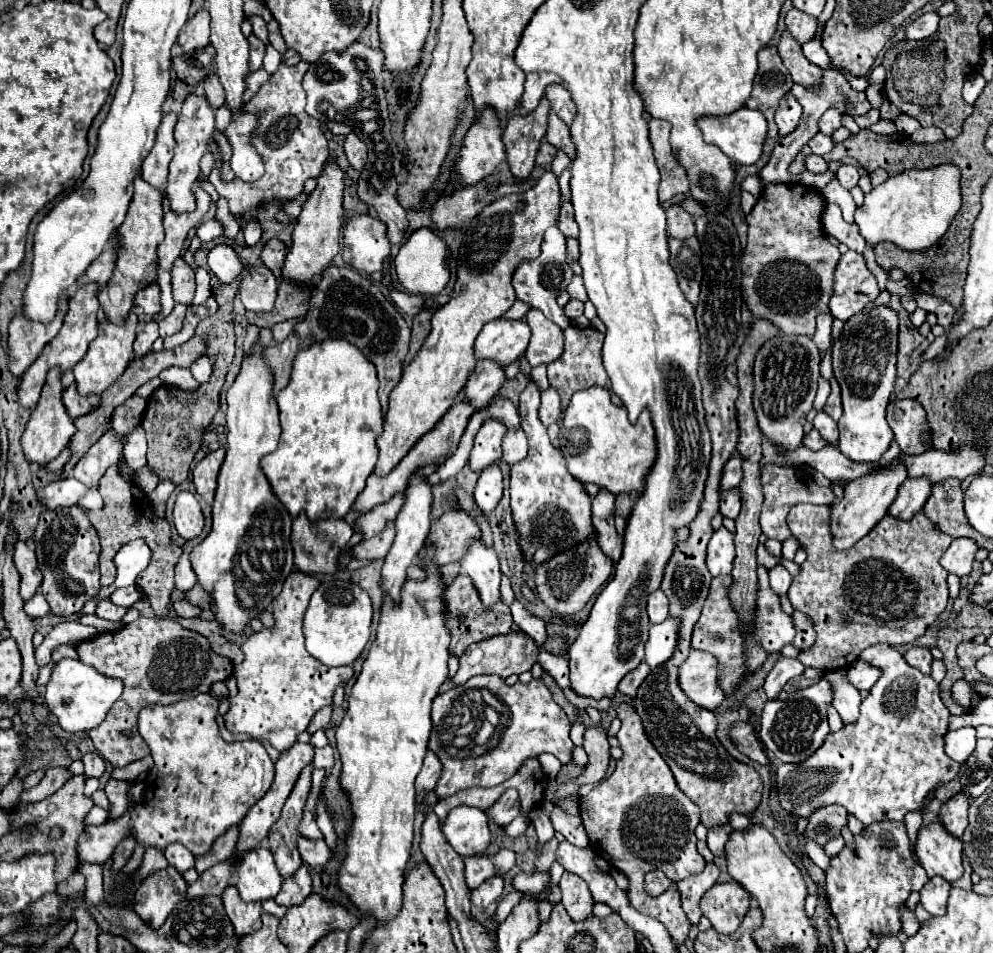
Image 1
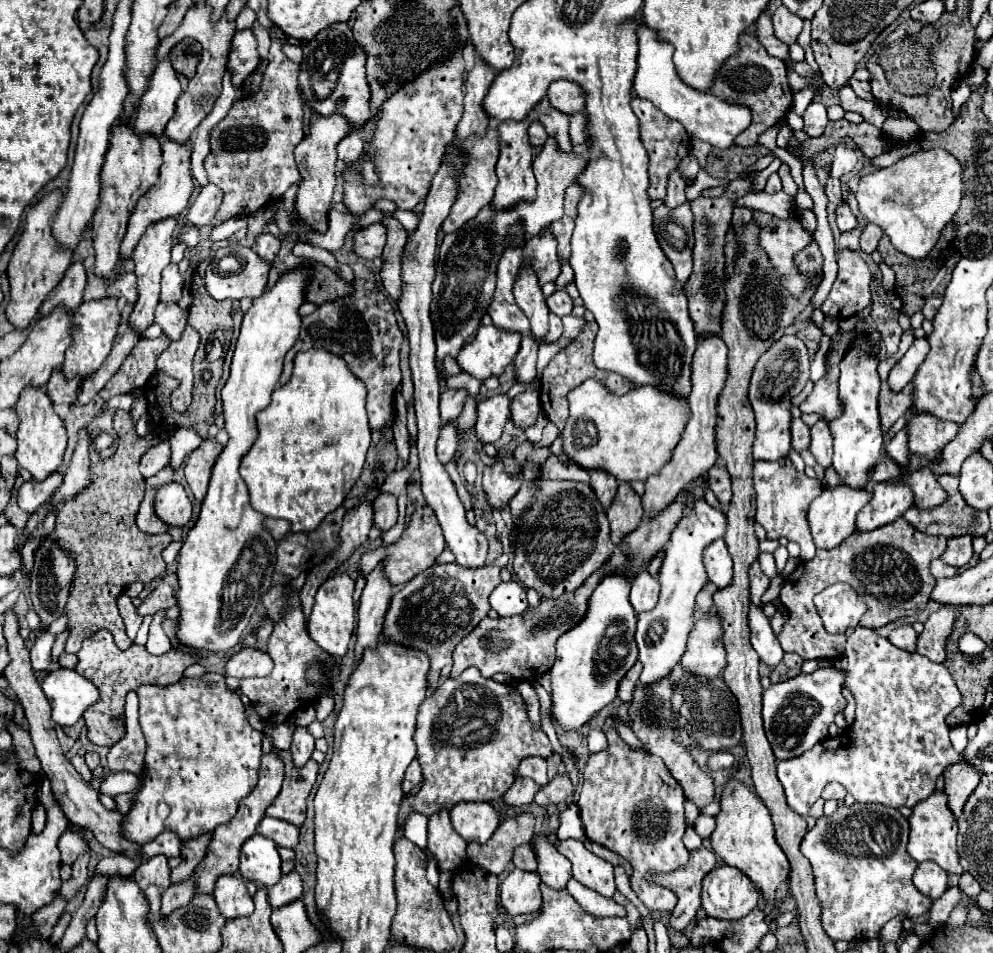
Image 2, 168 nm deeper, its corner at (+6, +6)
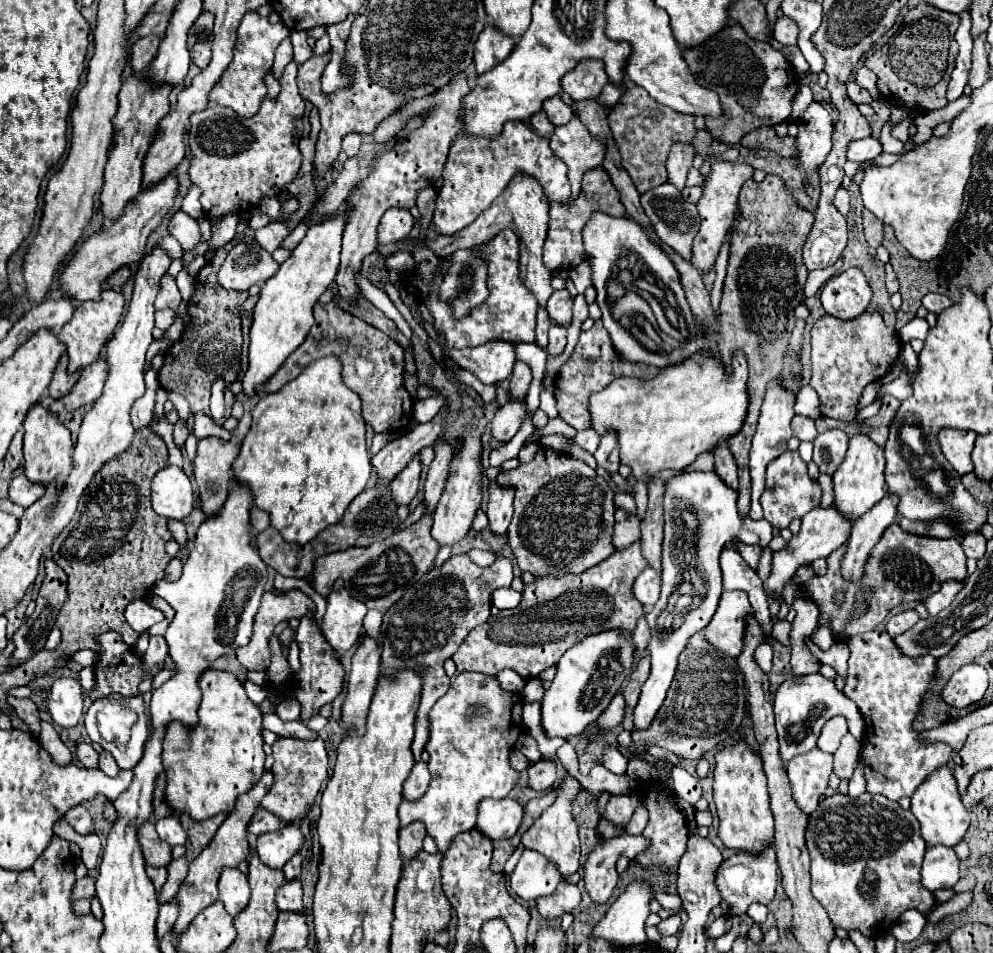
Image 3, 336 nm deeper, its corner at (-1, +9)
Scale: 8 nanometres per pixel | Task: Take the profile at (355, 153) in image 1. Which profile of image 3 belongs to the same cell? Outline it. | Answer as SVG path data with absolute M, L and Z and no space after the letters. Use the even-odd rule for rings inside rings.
M349 133L343 139L343 151L347 153L347 157L355 157L355 153L359 151L359 147L361 147L361 135L359 133Z

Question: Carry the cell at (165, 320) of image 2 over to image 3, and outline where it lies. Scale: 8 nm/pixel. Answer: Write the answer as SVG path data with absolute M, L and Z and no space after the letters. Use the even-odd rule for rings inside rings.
M170 308L158 310L155 312L155 326L159 327L161 331L167 331L167 327L173 325L175 317L177 317L177 311L175 310Z

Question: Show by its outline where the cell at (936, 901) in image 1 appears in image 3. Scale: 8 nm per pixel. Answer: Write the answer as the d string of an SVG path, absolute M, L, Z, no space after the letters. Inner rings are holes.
M941 845L927 849L921 867L921 881L929 891L953 889L959 881L959 859L955 851Z

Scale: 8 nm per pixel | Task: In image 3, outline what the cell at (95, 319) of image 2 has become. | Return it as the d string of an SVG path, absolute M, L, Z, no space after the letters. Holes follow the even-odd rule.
M103 291L99 301L83 301L77 305L73 319L69 323L63 325L63 329L57 333L59 341L63 341L67 345L67 355L69 355L69 373L75 373L77 369L83 369L91 363L95 363L99 359L101 349L107 345L107 341L111 339L121 313L125 307L125 299L119 291Z

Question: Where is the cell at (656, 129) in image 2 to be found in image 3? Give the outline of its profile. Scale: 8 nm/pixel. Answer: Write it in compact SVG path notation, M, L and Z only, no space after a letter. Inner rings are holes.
M637 85L627 87L619 103L609 113L609 127L617 141L623 167L629 171L639 193L647 193L649 189L667 183L665 161L669 157L671 145L693 143L693 137L695 137L693 121L695 121L693 117L683 117L681 113L675 113L673 109L667 109L659 105L657 101L651 101L645 89L639 89Z

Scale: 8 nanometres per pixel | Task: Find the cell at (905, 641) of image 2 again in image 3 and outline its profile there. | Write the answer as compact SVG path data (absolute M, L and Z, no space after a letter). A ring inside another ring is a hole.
M913 609L903 611L903 613L899 613L899 615L895 615L895 617L889 619L889 623L887 623L887 633L889 633L891 637L897 637L897 635L909 631L917 621L919 621L917 611L913 611Z

